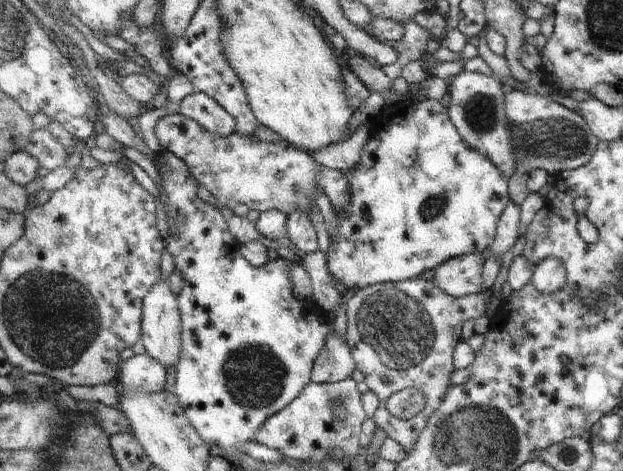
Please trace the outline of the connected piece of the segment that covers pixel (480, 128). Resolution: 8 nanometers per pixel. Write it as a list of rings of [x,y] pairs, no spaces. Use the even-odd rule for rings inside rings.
[[[463,70],[457,74],[450,83],[448,95],[451,99],[451,104],[448,106],[452,122],[456,124],[457,129],[465,138],[465,141],[478,152],[488,155],[493,163],[502,171],[507,179],[511,179],[516,173],[515,147],[513,146],[511,128],[507,123],[507,115],[505,115],[505,94],[507,89],[500,85],[495,79],[487,77],[478,72],[469,72]]]

